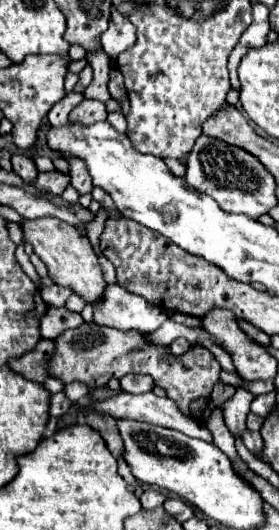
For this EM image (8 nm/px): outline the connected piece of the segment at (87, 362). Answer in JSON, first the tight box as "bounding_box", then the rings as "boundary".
{"bounding_box":[50,323,222,419],"boundary":[[[84,323],[78,331],[76,329],[70,329],[70,331],[64,331],[58,339],[56,339],[56,351],[54,351],[54,357],[52,357],[52,361],[50,361],[50,373],[54,375],[54,377],[58,377],[58,379],[62,379],[64,383],[72,383],[72,381],[80,381],[80,383],[86,383],[90,389],[94,389],[94,387],[104,387],[104,385],[108,385],[108,381],[112,379],[112,377],[124,377],[124,375],[128,375],[128,373],[142,373],[142,375],[150,375],[152,379],[154,379],[154,383],[158,385],[158,387],[162,387],[164,391],[166,391],[166,397],[168,399],[172,399],[176,405],[178,405],[178,409],[186,415],[186,417],[192,417],[192,419],[196,419],[194,415],[192,415],[192,411],[190,411],[190,403],[192,401],[196,401],[196,399],[202,399],[202,397],[210,397],[212,395],[212,389],[214,389],[214,385],[220,381],[220,373],[222,373],[222,367],[220,367],[220,363],[216,361],[216,357],[206,349],[206,347],[202,347],[202,345],[194,345],[194,347],[190,347],[184,355],[172,355],[170,353],[170,347],[156,347],[156,345],[152,345],[150,341],[148,341],[148,337],[144,335],[144,333],[136,333],[134,329],[132,331],[116,331],[116,329],[110,329],[110,327],[100,327],[100,325],[96,325],[96,323]]]}

